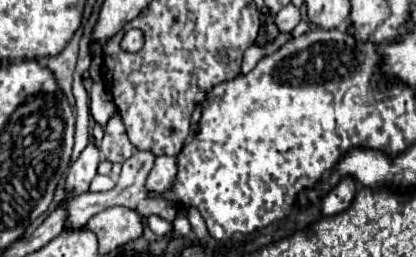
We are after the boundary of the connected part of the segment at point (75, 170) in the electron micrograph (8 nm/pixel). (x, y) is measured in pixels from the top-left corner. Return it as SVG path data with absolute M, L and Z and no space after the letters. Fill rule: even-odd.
M87 145L87 149L81 153L81 157L71 163L69 167L69 175L67 175L67 195L71 199L83 195L89 191L89 183L93 181L93 177L97 175L97 165L101 161L101 155L99 155L99 149L95 145Z

